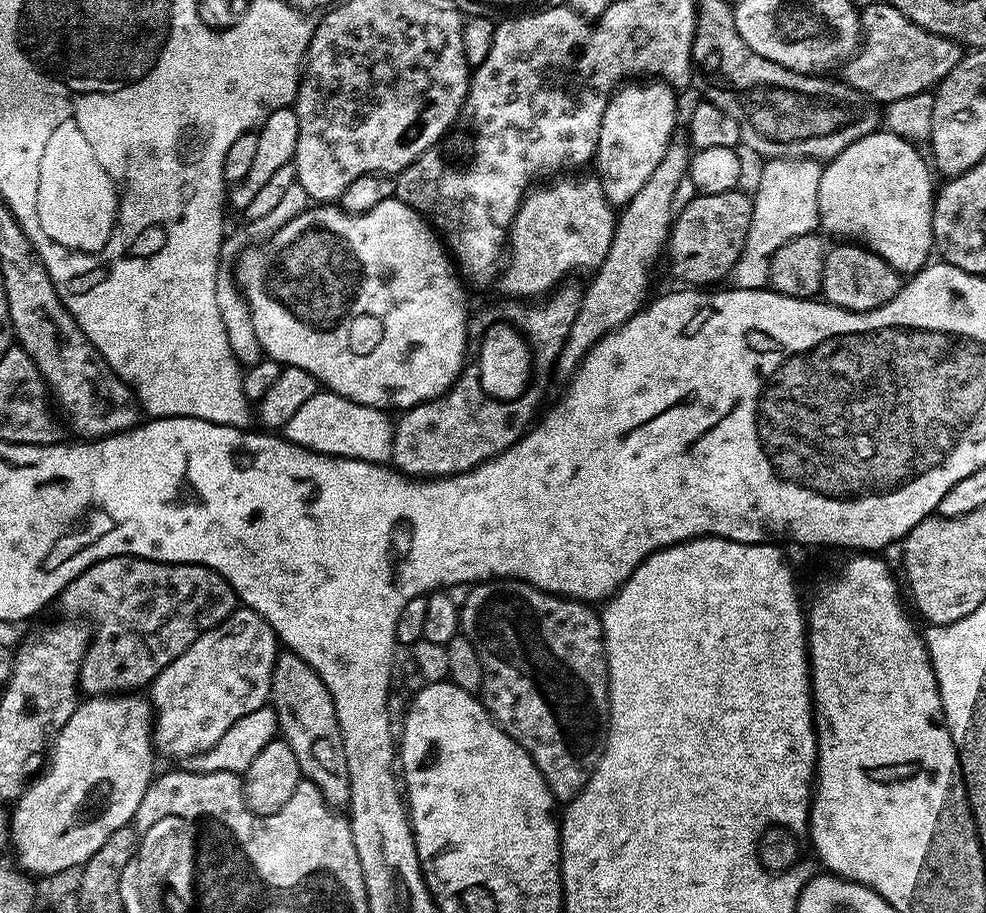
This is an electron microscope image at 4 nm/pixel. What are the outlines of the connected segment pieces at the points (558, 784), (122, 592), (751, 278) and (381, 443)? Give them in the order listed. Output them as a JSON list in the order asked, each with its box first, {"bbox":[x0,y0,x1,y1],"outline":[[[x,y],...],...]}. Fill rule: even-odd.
[{"bbox":[460,580,608,801],"outline":[[[485,580],[483,584],[474,584],[467,589],[468,597],[460,604],[460,632],[472,643],[474,650],[478,650],[478,658],[482,662],[482,686],[479,697],[484,701],[484,708],[490,713],[500,729],[510,738],[514,738],[530,754],[530,758],[538,766],[542,778],[548,783],[557,801],[572,800],[584,789],[586,782],[592,776],[596,763],[604,753],[606,739],[606,721],[608,719],[608,654],[604,650],[604,622],[599,611],[596,612],[591,603],[579,600],[569,600],[567,596],[552,596],[524,584],[521,580]]]},{"bbox":[58,556,238,697],"outline":[[[115,556],[90,566],[67,584],[58,605],[68,618],[87,618],[94,631],[80,667],[81,693],[89,697],[128,694],[151,685],[156,675],[178,658],[204,632],[215,628],[238,607],[235,590],[214,570],[201,564],[163,564],[137,556]]]},{"bbox":[731,158,821,288],"outline":[[[772,158],[764,168],[764,192],[755,193],[752,221],[738,262],[732,267],[731,283],[738,288],[764,288],[768,284],[772,255],[786,242],[816,232],[820,228],[818,214],[818,182],[821,165],[814,160]]]},{"bbox":[282,390,394,464],"outline":[[[318,390],[306,406],[298,409],[298,414],[290,418],[288,425],[282,429],[282,435],[285,440],[291,444],[297,444],[303,448],[309,448],[312,452],[321,452],[323,456],[345,456],[351,460],[365,460],[371,464],[384,464],[391,461],[392,458],[392,431],[394,429],[394,420],[385,409],[375,408],[359,404],[353,400],[348,400],[340,396],[337,392],[327,390]]]}]

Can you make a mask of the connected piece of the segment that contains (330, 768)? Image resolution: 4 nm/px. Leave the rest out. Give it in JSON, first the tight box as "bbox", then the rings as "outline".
{"bbox":[270,651,350,809],"outline":[[[285,651],[277,655],[272,671],[270,704],[276,710],[279,735],[294,750],[300,775],[311,780],[332,808],[343,809],[350,798],[350,769],[346,766],[346,750],[338,726],[332,695],[318,674],[302,658]]]}

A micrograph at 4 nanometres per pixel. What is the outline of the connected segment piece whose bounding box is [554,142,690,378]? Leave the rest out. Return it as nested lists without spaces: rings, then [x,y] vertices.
[[[687,143],[684,144],[669,144],[666,154],[662,154],[662,162],[654,166],[642,190],[638,190],[632,201],[619,209],[610,250],[600,267],[595,269],[593,276],[596,277],[589,282],[588,289],[583,289],[574,326],[570,326],[570,334],[554,365],[554,371],[564,376],[563,378],[571,378],[576,373],[577,366],[584,361],[584,355],[607,332],[612,332],[625,324],[645,303],[644,295],[648,292],[648,279],[652,276],[652,267],[659,256],[661,259],[672,230],[672,203],[676,200],[676,191],[679,190],[680,183],[685,183],[688,175],[690,148]]]

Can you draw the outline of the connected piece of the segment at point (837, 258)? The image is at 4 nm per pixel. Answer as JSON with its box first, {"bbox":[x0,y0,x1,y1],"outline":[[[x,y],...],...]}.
{"bbox":[822,242,902,312],"outline":[[[840,242],[837,248],[829,247],[824,258],[822,296],[836,308],[851,312],[869,312],[880,308],[898,295],[902,287],[901,273],[894,270],[876,252],[855,242]]]}

